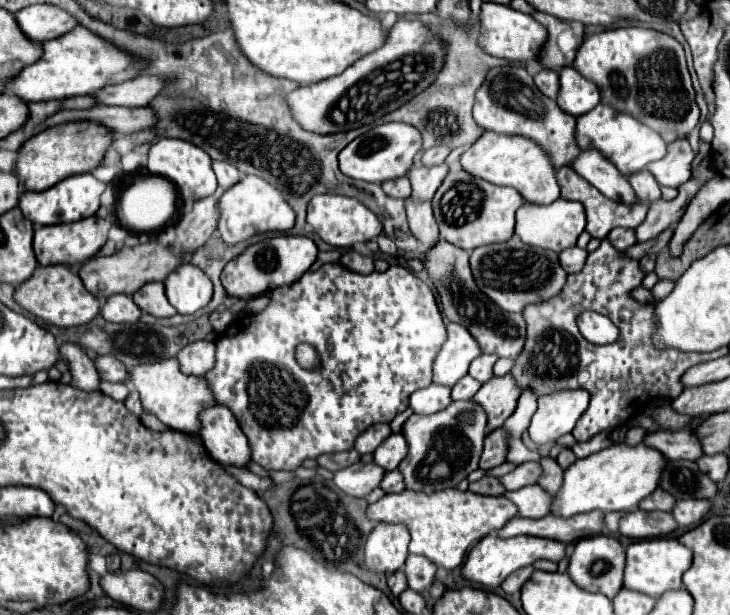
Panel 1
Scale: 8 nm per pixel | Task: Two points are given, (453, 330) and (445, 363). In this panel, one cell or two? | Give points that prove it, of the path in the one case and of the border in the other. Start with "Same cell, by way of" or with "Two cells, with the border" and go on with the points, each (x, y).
Same cell, by way of (450, 347)

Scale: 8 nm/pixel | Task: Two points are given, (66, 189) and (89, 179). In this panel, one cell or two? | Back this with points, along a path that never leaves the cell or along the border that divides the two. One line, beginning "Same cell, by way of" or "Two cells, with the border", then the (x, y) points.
Same cell, by way of (63, 186)

